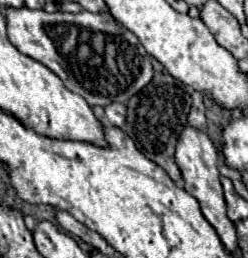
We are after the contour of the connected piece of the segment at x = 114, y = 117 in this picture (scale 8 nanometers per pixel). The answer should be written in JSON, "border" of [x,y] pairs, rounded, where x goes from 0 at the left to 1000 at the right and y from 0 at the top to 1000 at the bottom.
{"border":[[[448,399],[423,415],[423,469],[464,492],[504,484],[504,446],[512,446],[512,415],[496,399]]]}

